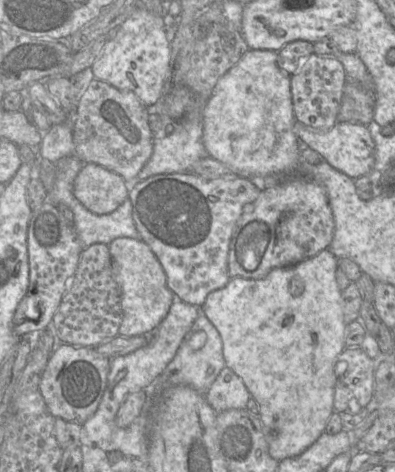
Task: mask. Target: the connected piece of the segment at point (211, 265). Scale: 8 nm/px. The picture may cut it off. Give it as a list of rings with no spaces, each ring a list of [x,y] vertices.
[[[191,172],[157,174],[130,183],[129,199],[136,229],[161,264],[167,286],[174,297],[201,307],[208,294],[229,282],[228,254],[236,223],[246,204],[254,202],[260,190],[249,178],[226,175],[215,179],[200,177]]]

